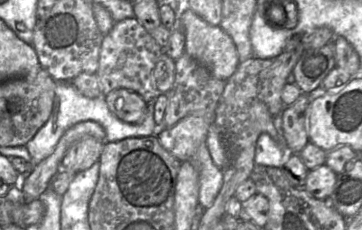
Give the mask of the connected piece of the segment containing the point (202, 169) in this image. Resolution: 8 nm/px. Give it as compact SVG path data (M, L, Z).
M203 143L189 160L199 175L199 204L208 209L214 203L223 184L223 170L217 167Z

